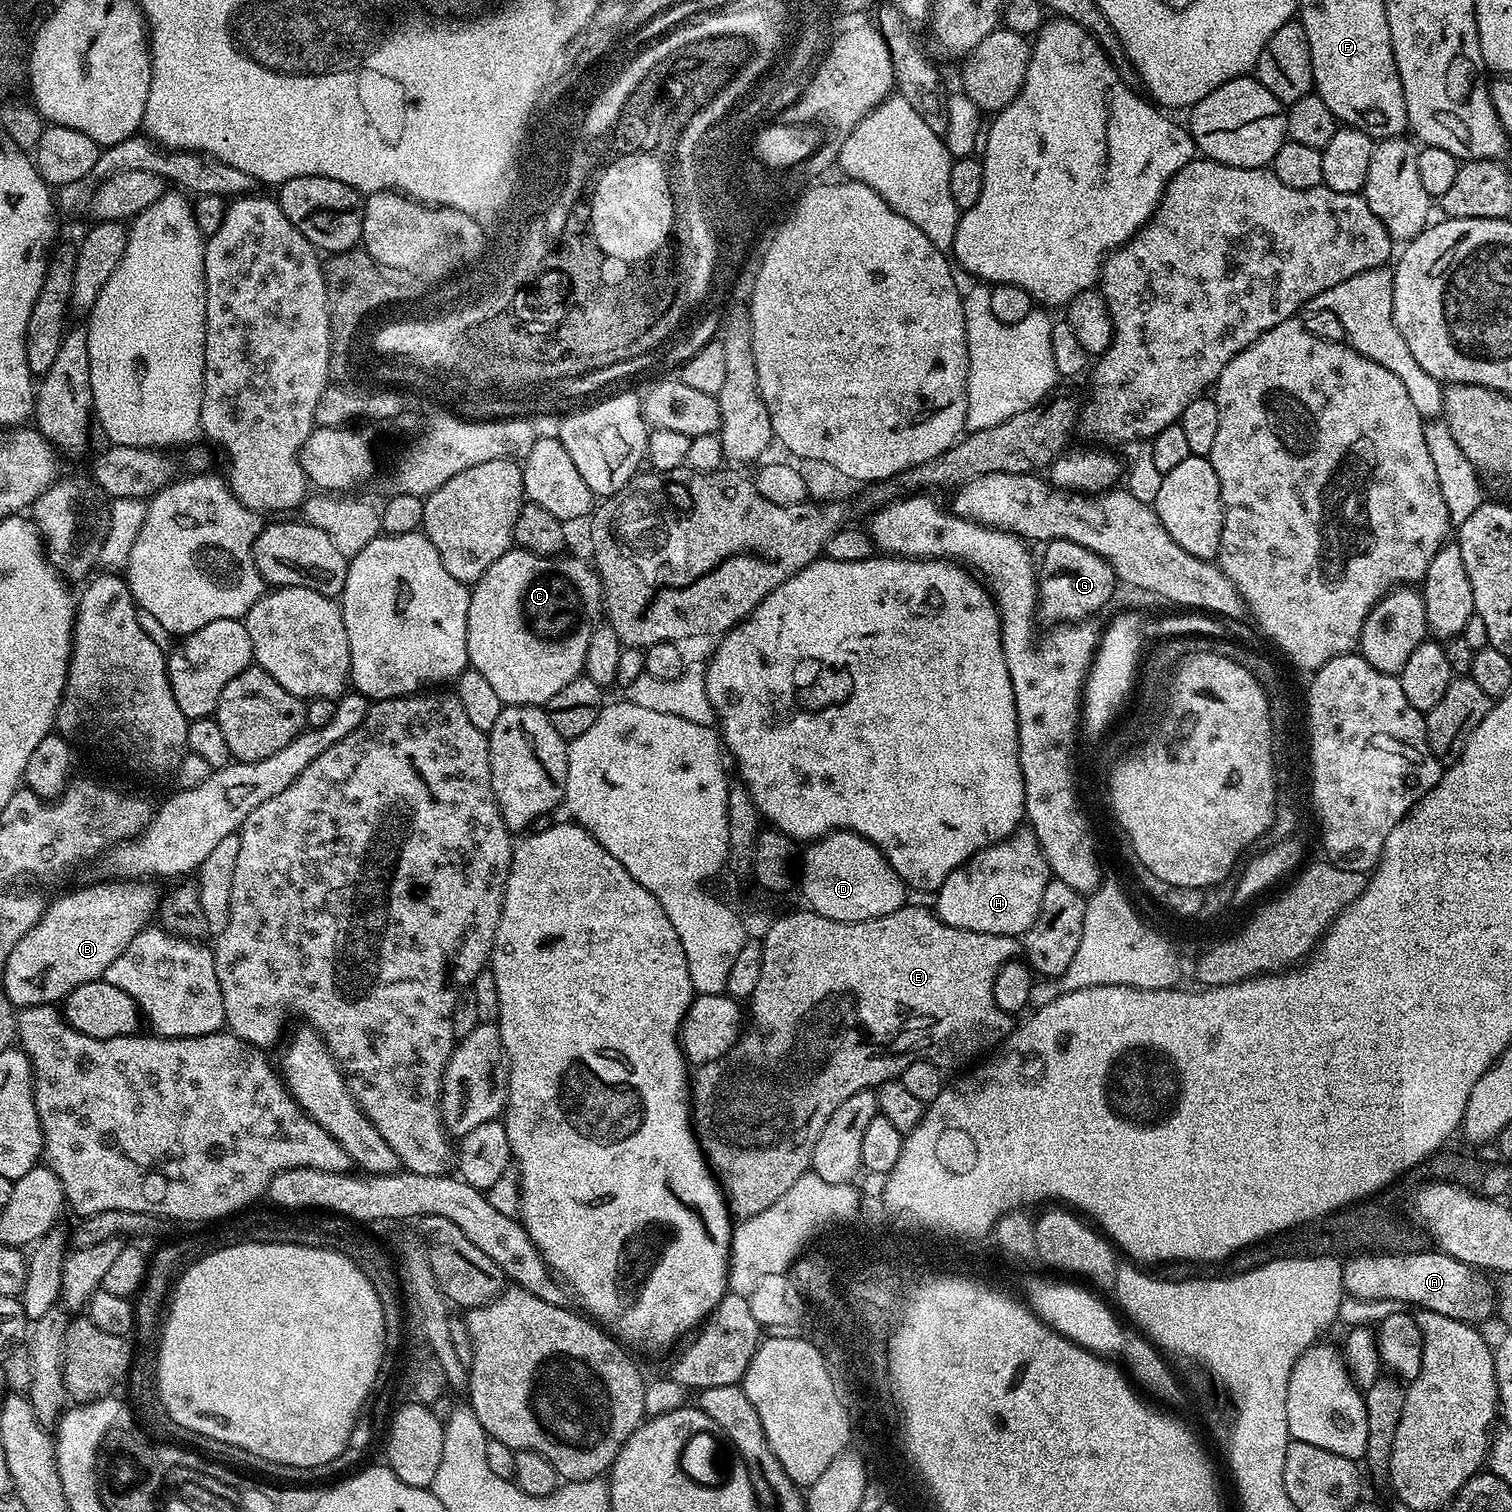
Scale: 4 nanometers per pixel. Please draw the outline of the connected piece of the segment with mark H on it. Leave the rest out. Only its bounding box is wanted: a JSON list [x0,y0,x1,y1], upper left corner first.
[934,826,1052,938]

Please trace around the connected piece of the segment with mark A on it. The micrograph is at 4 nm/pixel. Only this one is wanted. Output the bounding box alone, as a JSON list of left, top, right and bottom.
[1343,1250,1498,1322]

